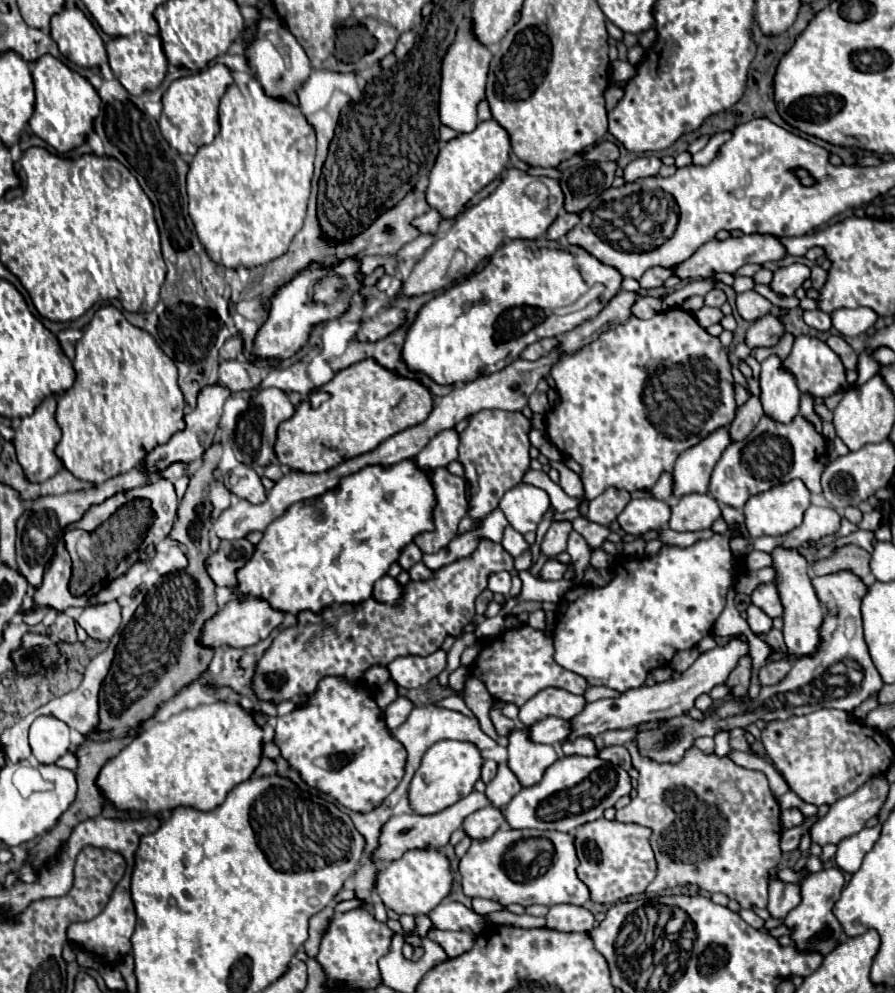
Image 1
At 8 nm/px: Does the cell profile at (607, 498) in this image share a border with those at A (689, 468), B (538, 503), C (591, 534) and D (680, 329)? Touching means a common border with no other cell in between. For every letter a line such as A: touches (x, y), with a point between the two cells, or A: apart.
A: apart
B: apart
C: touches (595, 523)
D: touches (608, 488)

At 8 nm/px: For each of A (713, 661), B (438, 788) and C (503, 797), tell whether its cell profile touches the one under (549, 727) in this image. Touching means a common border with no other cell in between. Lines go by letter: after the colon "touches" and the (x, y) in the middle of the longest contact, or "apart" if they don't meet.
A: touches (569, 729)
B: apart
C: apart

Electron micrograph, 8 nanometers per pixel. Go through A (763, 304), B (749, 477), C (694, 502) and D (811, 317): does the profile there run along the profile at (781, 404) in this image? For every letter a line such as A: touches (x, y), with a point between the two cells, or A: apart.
A: apart
B: touches (780, 422)
C: apart
D: apart

